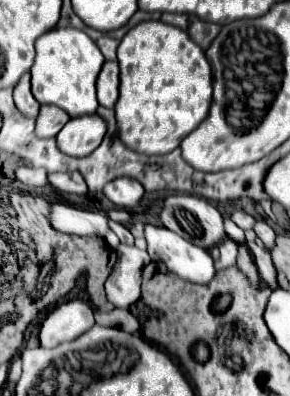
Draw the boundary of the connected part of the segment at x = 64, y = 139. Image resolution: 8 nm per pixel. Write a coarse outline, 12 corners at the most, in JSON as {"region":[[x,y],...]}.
{"region":[[81,115],[57,135],[69,157],[87,157],[105,137],[99,115]]}

